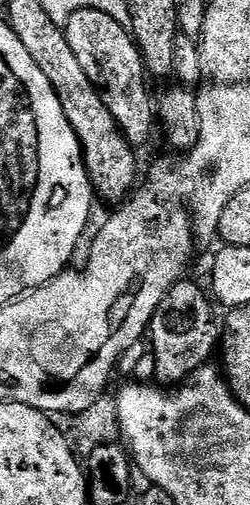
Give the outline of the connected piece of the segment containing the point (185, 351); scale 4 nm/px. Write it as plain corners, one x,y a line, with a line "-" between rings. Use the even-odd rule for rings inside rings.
182,278
167,290
167,294
159,302
155,314
147,329
151,353
156,368
156,379
166,380
166,385
173,386
184,381
193,373
193,369
202,365
200,352
205,348
205,339
209,336
209,304
208,295
189,278

